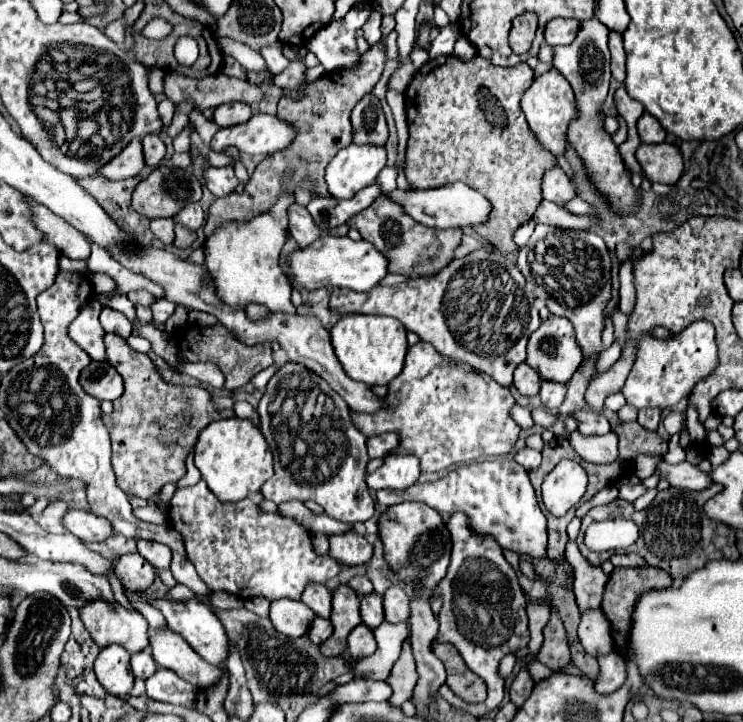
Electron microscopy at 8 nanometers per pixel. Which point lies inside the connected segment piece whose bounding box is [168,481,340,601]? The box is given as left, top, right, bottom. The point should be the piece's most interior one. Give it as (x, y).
(236, 547)

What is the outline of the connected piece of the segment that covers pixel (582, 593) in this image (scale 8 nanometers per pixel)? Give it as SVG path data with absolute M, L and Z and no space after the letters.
M570 541L566 545L564 555L574 567L574 595L576 595L580 613L598 609L608 575L600 567L592 567L592 563L588 563L588 559L584 559L584 555L580 553L580 549L574 541Z

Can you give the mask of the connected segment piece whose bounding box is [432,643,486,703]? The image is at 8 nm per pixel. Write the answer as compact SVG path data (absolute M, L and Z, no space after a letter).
M436 643L432 647L434 655L444 663L446 667L446 685L454 691L454 695L462 697L464 701L480 703L486 699L486 683L474 675L454 645L450 643Z

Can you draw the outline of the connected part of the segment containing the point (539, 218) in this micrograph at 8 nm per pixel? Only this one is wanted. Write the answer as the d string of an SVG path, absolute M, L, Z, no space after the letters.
M548 201L540 203L532 219L536 223L546 223L546 225L562 227L562 229L590 229L598 221L596 217L590 217L590 215L574 215L568 209L558 207L556 203L548 203Z

